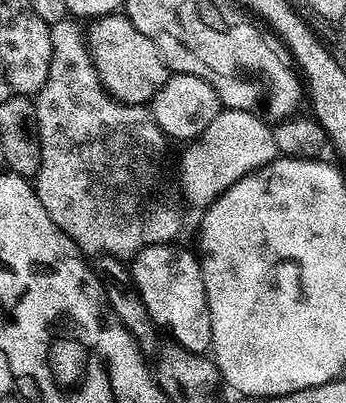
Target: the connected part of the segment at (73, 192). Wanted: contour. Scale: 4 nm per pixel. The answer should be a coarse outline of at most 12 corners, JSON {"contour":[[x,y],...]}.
{"contour":[[50,25],[35,121],[45,214],[88,257],[169,244],[150,107]]}

